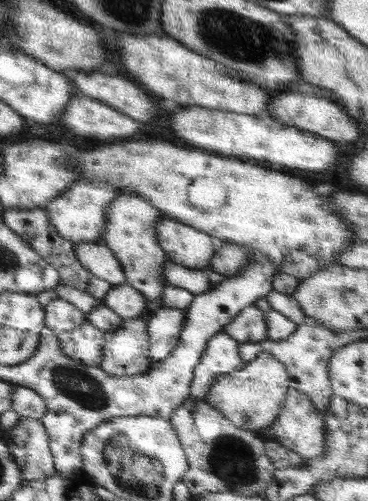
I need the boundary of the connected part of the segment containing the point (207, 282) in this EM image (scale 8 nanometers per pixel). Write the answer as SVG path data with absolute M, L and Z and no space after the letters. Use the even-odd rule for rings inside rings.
M172 261L163 266L166 280L169 286L185 288L192 294L199 295L212 290L222 284L228 277L218 274L211 269L189 269L175 264Z

